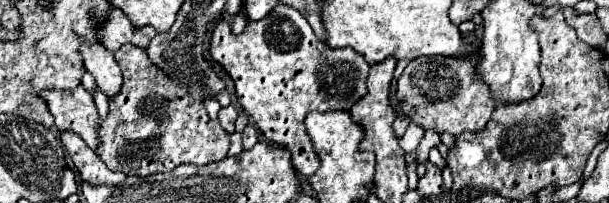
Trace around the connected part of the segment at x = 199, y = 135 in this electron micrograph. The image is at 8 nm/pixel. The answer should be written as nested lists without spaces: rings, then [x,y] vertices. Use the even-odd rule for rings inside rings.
[[[124,44],[120,50],[114,52],[114,58],[122,68],[124,84],[120,94],[116,94],[110,100],[110,114],[100,124],[100,146],[96,150],[96,154],[104,160],[104,164],[110,170],[122,172],[126,176],[134,174],[134,176],[146,178],[150,174],[170,172],[180,164],[210,164],[226,156],[230,146],[230,138],[226,130],[222,130],[218,122],[212,122],[208,118],[200,98],[190,96],[186,88],[172,84],[172,80],[160,68],[152,66],[146,56],[146,50],[136,48],[132,44]]]

